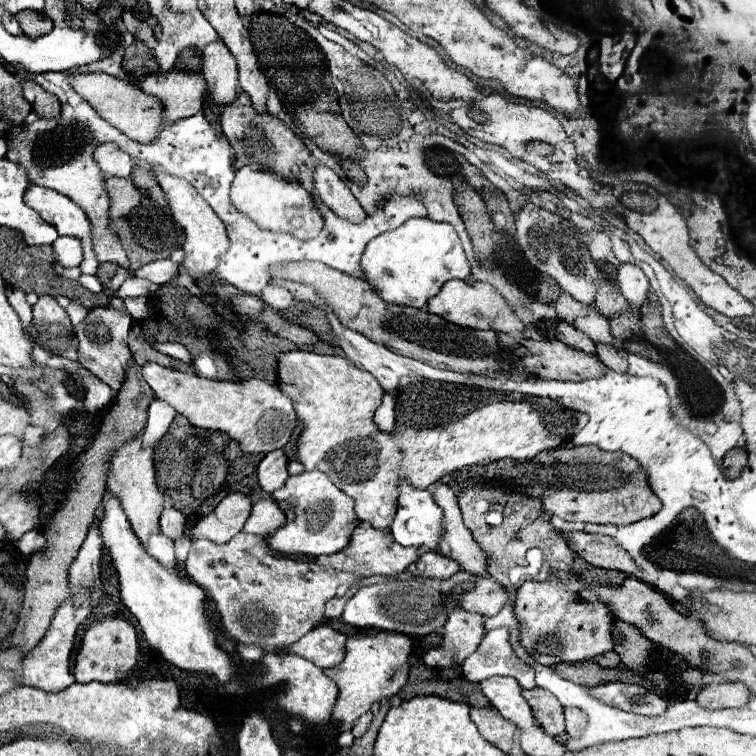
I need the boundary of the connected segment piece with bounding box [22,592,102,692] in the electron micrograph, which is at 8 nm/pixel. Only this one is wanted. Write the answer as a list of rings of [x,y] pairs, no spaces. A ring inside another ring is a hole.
[[[94,592],[80,608],[74,608],[70,598],[66,598],[58,606],[58,610],[54,614],[54,620],[52,620],[50,628],[46,630],[44,638],[24,658],[24,674],[22,674],[24,684],[34,686],[34,688],[42,688],[42,690],[52,690],[52,692],[64,690],[70,684],[74,684],[74,676],[70,674],[70,654],[72,654],[72,646],[74,646],[74,636],[76,636],[78,626],[88,618],[92,606],[98,602],[100,594],[102,592]]]

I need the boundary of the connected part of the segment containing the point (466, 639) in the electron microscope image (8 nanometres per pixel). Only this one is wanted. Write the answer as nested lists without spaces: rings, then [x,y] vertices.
[[[454,610],[448,614],[444,624],[442,644],[424,654],[424,664],[428,668],[450,668],[462,664],[478,648],[482,636],[484,626],[480,614]]]

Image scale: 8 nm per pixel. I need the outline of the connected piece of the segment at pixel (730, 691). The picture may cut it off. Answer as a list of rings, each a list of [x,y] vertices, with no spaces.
[[[732,682],[732,684],[708,684],[698,692],[696,702],[704,710],[722,710],[722,708],[742,706],[748,696],[750,696],[748,688],[744,684],[738,684],[738,682]]]

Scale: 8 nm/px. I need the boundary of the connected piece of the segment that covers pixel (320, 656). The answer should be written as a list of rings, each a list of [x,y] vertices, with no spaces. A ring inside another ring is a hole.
[[[322,624],[294,642],[288,652],[314,662],[318,668],[334,668],[346,656],[346,636]]]

